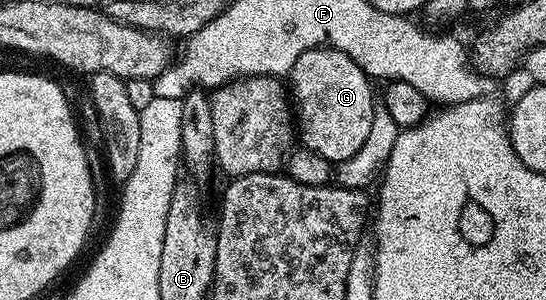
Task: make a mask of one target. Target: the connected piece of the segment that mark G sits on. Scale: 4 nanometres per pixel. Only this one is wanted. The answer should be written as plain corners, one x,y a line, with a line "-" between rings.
319,46
316,50
303,52
303,56
299,56
299,60
295,60
287,78
291,83
291,102
295,107
295,126
299,131
300,145
304,149
323,156
331,164
345,162
355,155
355,152
362,147
367,132
371,129
372,112
375,105
374,83
369,75
363,72
363,68
359,68
359,64
355,64
355,60
351,60
351,56
338,50
332,50
329,46

